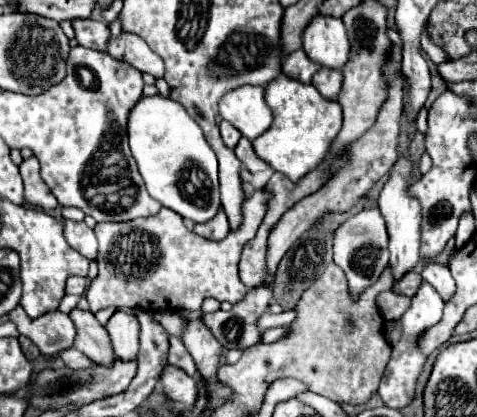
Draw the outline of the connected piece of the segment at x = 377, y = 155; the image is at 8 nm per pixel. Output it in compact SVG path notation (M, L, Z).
M401 77L391 85L393 89L389 89L389 97L385 99L377 123L361 137L357 139L357 143L353 145L353 157L347 169L339 171L329 185L325 185L321 191L301 199L299 203L295 203L279 221L277 225L271 229L269 233L269 241L267 241L267 269L269 275L275 275L277 265L283 257L283 253L289 251L289 247L303 235L307 233L313 225L317 225L317 221L325 215L325 213L345 213L349 211L353 205L357 205L367 193L369 189L383 177L387 175L387 171L391 169L391 165L397 161L397 125L399 125L399 117L401 117L401 109L403 109L403 93L401 93Z

